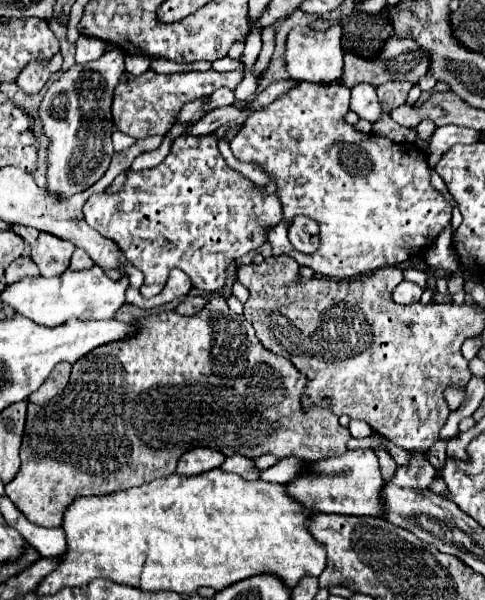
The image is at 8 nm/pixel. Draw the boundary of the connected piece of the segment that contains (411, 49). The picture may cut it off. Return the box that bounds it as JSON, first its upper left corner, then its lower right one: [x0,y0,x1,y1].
[340,36,428,88]

